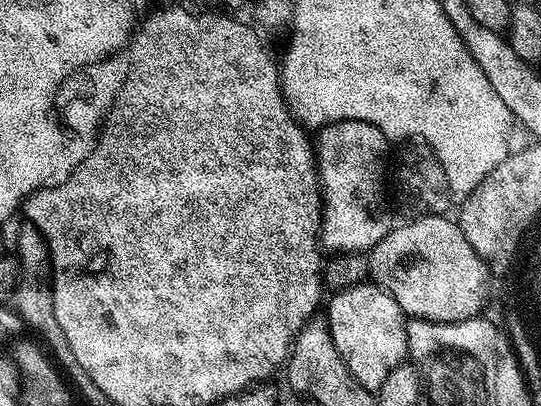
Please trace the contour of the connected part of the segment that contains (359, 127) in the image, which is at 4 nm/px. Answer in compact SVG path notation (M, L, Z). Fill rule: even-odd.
M332 122L328 126L319 127L317 138L314 138L314 153L316 155L316 173L320 176L320 193L322 195L322 217L320 219L320 241L323 249L337 254L354 254L357 252L367 252L378 244L378 240L382 240L382 236L386 236L388 231L394 225L392 214L388 211L388 198L384 195L384 161L388 158L388 146L390 139L382 133L378 128L374 128L374 124L363 122Z

